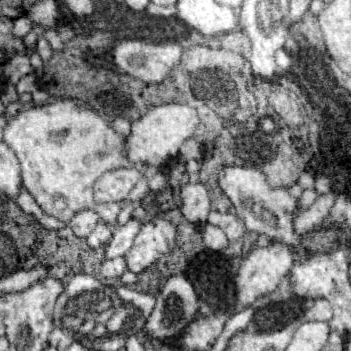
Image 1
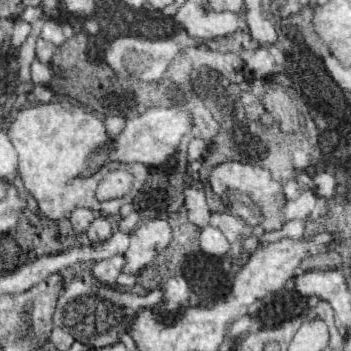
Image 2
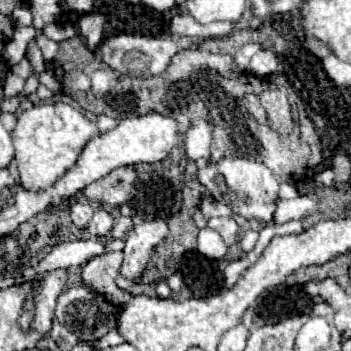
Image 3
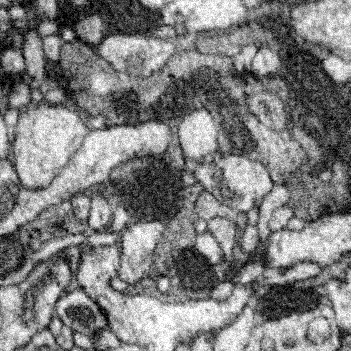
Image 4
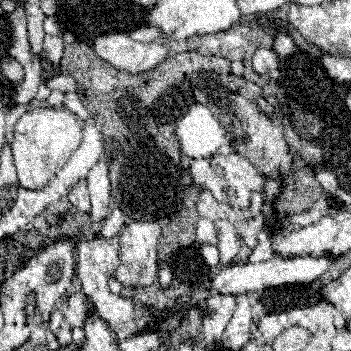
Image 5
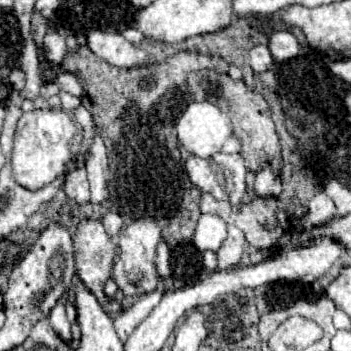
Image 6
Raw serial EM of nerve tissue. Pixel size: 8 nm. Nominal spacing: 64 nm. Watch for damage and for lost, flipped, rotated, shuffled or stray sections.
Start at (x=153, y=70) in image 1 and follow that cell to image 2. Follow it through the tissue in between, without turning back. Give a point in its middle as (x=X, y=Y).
(x=150, y=60)

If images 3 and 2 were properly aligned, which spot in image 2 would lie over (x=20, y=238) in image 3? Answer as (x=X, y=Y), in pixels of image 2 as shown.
(x=20, y=238)

